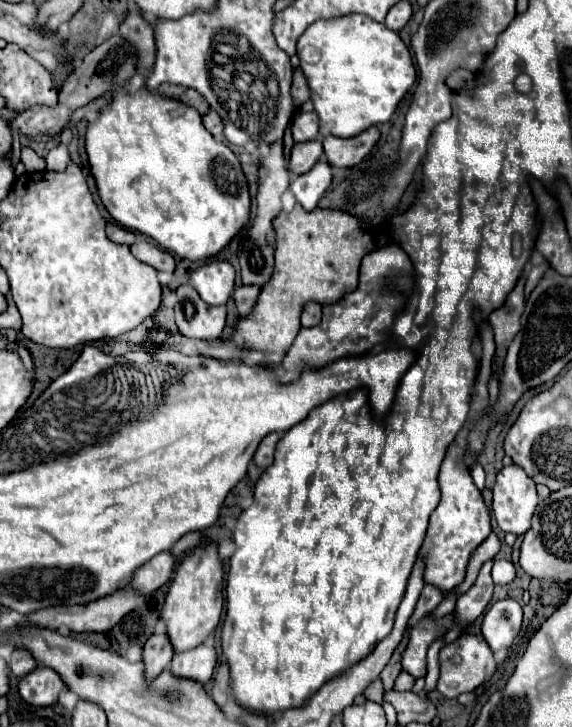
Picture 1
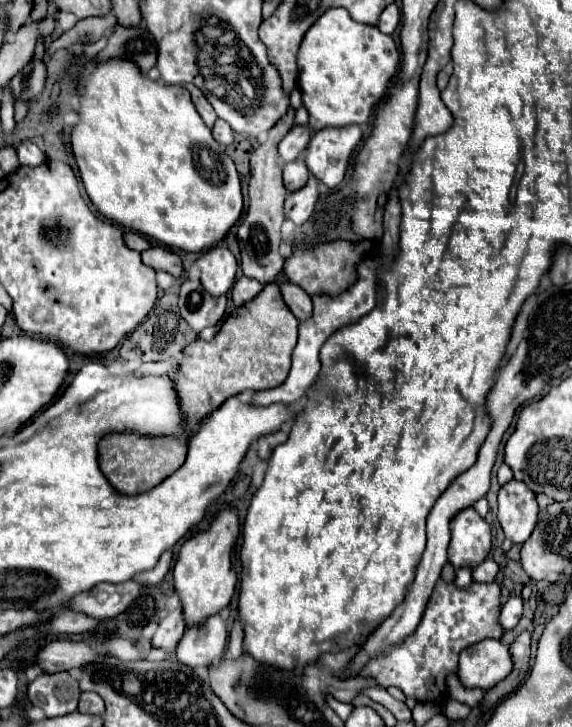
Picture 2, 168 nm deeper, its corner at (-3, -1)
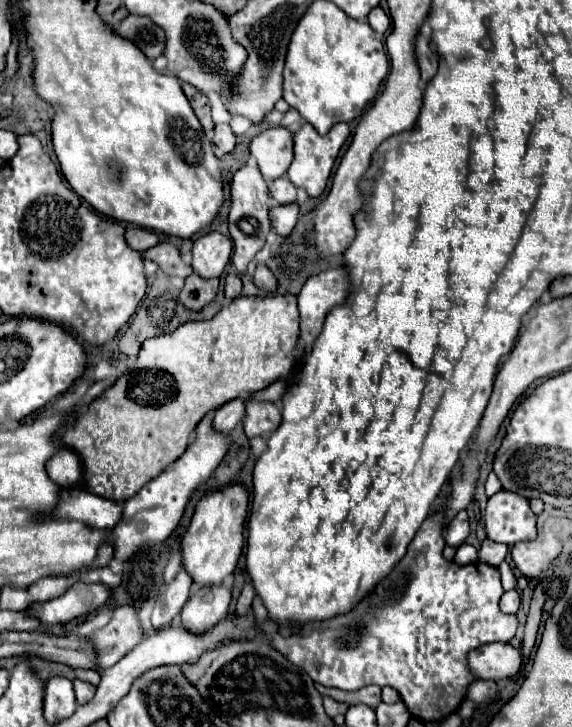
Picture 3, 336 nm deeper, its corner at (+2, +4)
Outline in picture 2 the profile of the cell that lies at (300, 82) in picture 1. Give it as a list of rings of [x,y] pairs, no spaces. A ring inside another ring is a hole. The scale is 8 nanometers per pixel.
[[[290,107],[286,115],[280,119],[280,123],[276,123],[276,127],[268,133],[268,139],[254,151],[250,159],[250,167],[252,167],[250,187],[248,187],[250,207],[238,229],[238,241],[240,241],[240,259],[242,259],[244,275],[260,281],[262,285],[266,285],[268,281],[274,281],[274,277],[282,271],[282,265],[284,265],[284,257],[280,255],[280,227],[284,221],[284,199],[288,191],[284,189],[282,165],[276,153],[276,145],[294,127],[294,113],[296,109]]]

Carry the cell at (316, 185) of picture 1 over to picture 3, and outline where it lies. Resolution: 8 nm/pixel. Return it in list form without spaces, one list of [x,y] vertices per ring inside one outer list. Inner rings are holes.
[[[289,204],[289,206],[273,206],[269,210],[269,220],[271,220],[271,226],[275,228],[275,232],[285,238],[291,234],[295,222],[297,222],[297,216],[299,216],[299,206],[297,204]]]

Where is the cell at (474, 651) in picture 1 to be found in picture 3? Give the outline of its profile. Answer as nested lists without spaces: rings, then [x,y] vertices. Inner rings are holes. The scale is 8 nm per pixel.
[[[493,642],[469,652],[469,670],[481,680],[507,680],[519,674],[523,656],[511,644]]]

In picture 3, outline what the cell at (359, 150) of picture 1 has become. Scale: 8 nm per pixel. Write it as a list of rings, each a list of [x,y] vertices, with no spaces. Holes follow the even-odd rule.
[[[345,122],[335,124],[335,128],[331,128],[325,136],[317,134],[315,128],[311,128],[311,124],[303,124],[295,134],[293,134],[293,162],[287,170],[287,178],[297,186],[303,188],[311,198],[317,198],[323,194],[327,180],[331,176],[331,168],[339,156],[339,150],[343,146],[343,142],[349,136],[349,126]]]

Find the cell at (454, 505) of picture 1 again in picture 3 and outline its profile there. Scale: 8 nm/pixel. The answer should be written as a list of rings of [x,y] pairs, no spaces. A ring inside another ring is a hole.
[[[461,510],[449,524],[447,524],[447,530],[445,530],[445,542],[453,548],[461,546],[465,542],[465,538],[469,536],[469,518],[467,518],[467,512]]]

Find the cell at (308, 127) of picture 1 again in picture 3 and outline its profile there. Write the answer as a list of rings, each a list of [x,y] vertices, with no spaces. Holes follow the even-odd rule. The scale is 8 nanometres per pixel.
[[[269,128],[269,130],[263,130],[261,134],[257,134],[253,140],[251,140],[251,146],[249,146],[249,152],[251,152],[251,156],[257,160],[257,166],[259,166],[259,170],[261,170],[261,174],[263,174],[263,178],[265,180],[277,180],[277,178],[281,178],[285,172],[287,172],[287,168],[289,168],[289,164],[291,164],[291,160],[293,160],[293,142],[291,142],[291,132],[289,130],[285,130],[285,128]]]

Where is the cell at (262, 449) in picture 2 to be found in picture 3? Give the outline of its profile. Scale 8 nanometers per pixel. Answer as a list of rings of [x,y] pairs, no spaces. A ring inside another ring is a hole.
[[[247,400],[247,418],[243,422],[247,438],[255,436],[267,436],[279,428],[281,422],[281,410],[273,402],[257,402]]]

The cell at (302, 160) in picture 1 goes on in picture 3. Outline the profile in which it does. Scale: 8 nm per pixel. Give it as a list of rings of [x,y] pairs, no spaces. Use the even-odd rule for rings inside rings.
[[[283,176],[281,180],[269,182],[269,196],[273,204],[279,204],[279,206],[293,204],[297,202],[297,188],[287,180],[287,176]]]

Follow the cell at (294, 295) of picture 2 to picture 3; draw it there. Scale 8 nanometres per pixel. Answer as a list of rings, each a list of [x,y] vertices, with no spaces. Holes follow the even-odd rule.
[[[257,264],[255,274],[253,274],[253,282],[263,292],[273,292],[277,288],[277,280],[275,280],[275,276],[271,274],[271,270],[265,264]]]

